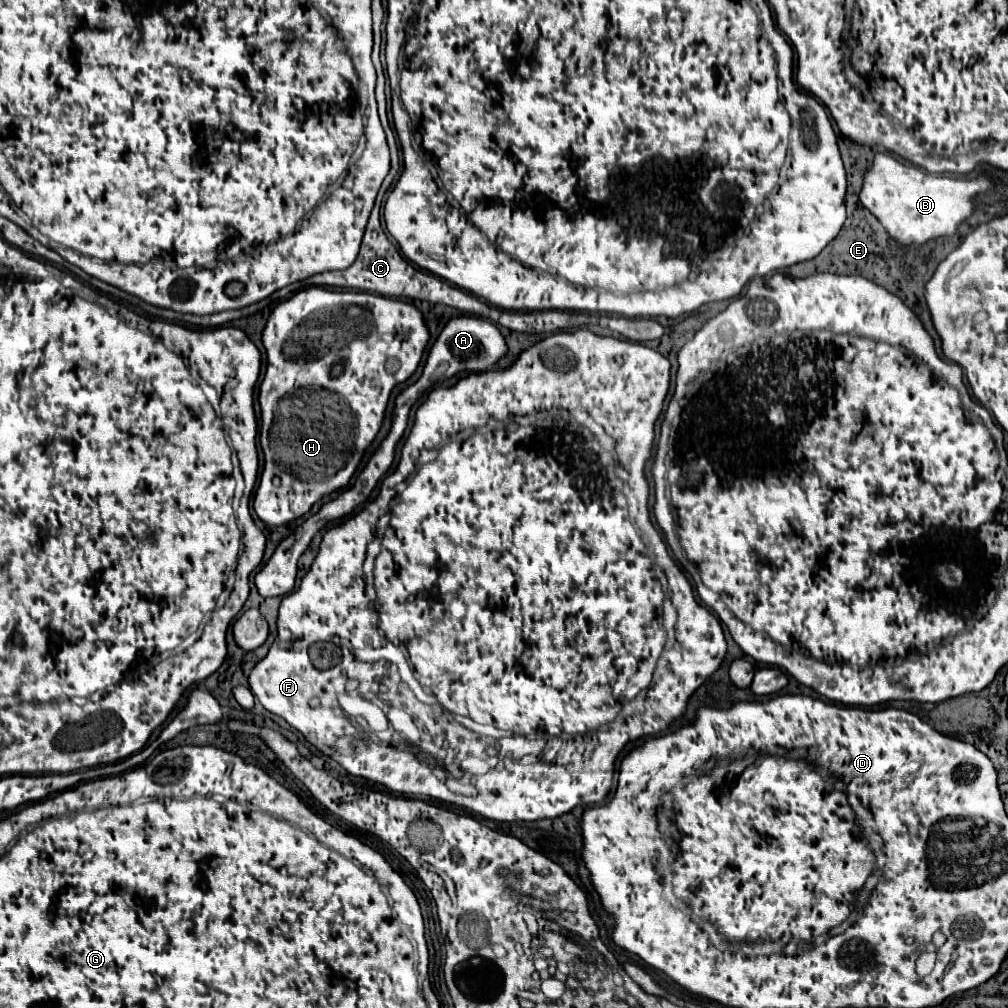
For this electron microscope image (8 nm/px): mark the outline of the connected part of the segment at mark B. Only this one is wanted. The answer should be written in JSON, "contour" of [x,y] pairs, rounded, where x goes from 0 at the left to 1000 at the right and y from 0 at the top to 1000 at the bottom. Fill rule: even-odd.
{"contour":[[[869,152],[865,164],[857,172],[853,201],[871,217],[883,236],[891,240],[893,245],[903,245],[948,233],[952,221],[966,211],[968,195],[986,188],[988,184],[982,180],[980,172],[974,172],[968,178],[923,174],[907,164],[893,162],[879,152]]]}

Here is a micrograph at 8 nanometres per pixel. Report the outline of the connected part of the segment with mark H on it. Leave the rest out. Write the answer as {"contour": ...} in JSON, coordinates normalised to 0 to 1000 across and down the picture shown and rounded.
{"contour":[[[304,285],[300,289],[296,289],[292,295],[280,299],[278,303],[274,303],[264,318],[264,324],[260,328],[260,340],[266,352],[266,362],[264,362],[264,370],[262,376],[258,380],[258,390],[256,390],[256,400],[258,400],[258,445],[262,449],[262,463],[260,463],[260,471],[258,471],[258,479],[254,483],[252,489],[252,507],[256,511],[256,515],[260,519],[264,519],[266,523],[278,523],[278,521],[286,521],[290,517],[294,517],[296,513],[304,511],[310,501],[313,497],[317,497],[319,493],[331,489],[333,485],[341,485],[345,483],[349,471],[353,469],[363,445],[367,443],[367,439],[371,438],[371,434],[375,432],[379,418],[381,418],[381,408],[383,408],[383,400],[385,394],[389,390],[389,386],[395,380],[401,380],[405,374],[411,372],[411,368],[415,366],[415,360],[419,356],[419,350],[425,342],[427,330],[425,330],[425,322],[419,314],[419,309],[411,303],[411,301],[403,301],[403,299],[395,299],[395,297],[385,297],[379,293],[371,293],[371,291],[359,291],[359,289],[331,289],[331,287],[323,287],[323,285]]]}

